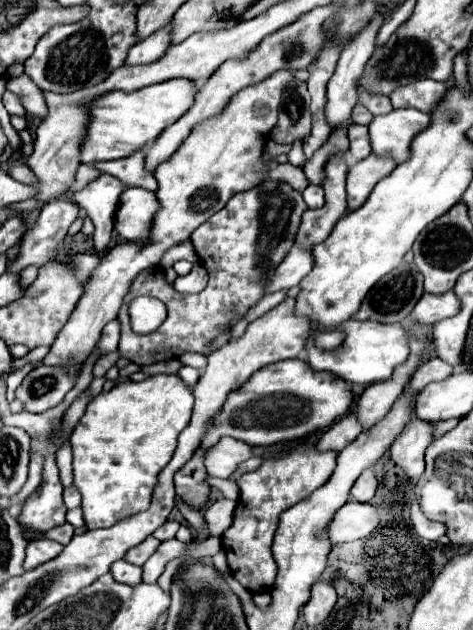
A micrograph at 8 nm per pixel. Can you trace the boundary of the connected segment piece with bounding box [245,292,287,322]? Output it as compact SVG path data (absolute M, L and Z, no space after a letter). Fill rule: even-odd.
M281 292L281 294L271 294L271 296L263 296L255 306L249 309L249 312L245 314L245 319L247 322L253 322L255 318L263 316L269 308L275 308L277 304L281 304L285 300L287 292Z

